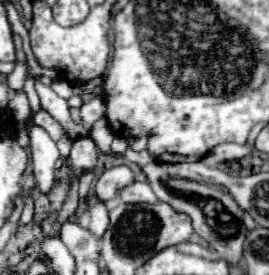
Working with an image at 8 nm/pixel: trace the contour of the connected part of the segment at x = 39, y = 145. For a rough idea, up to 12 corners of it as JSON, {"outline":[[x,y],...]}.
{"outline":[[31,127],[33,175],[39,193],[57,183],[57,143]]}

